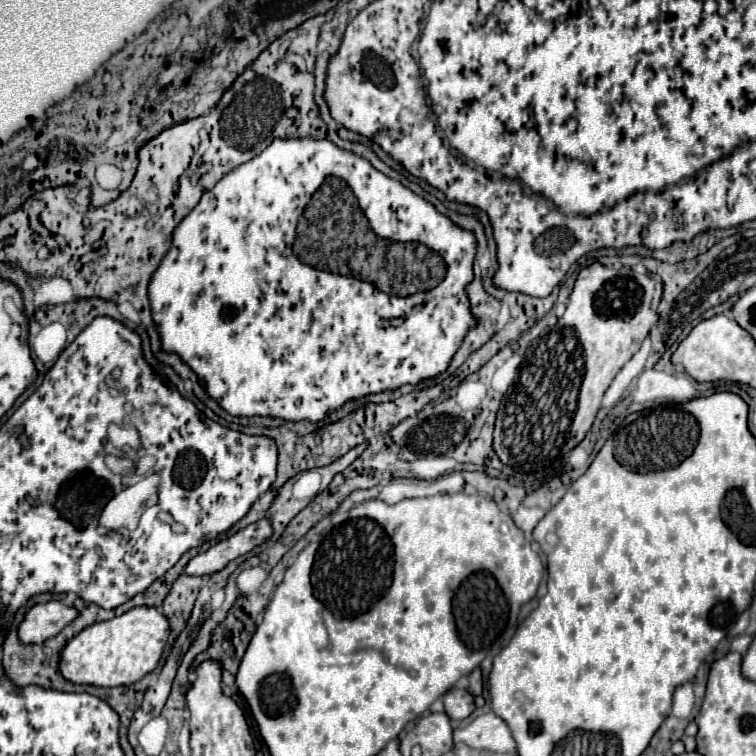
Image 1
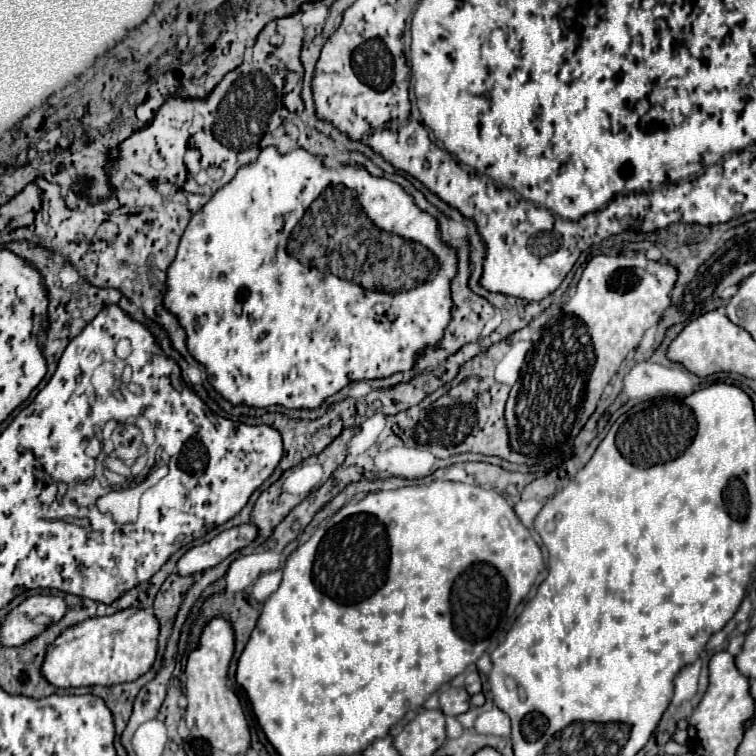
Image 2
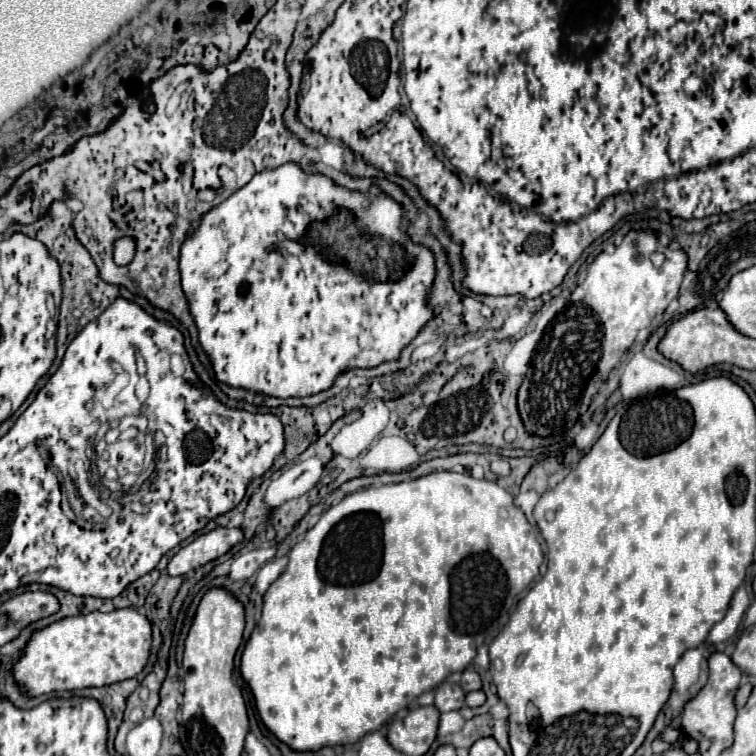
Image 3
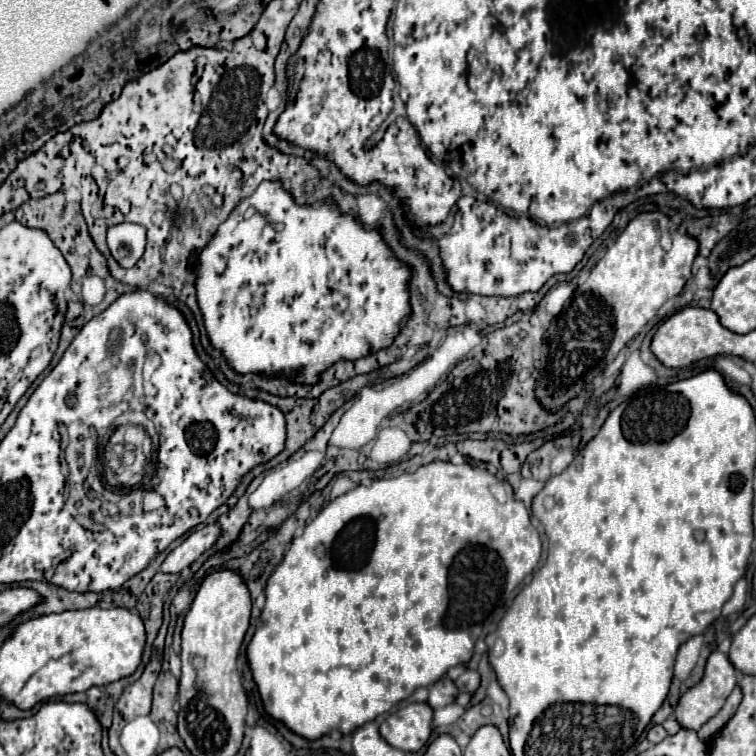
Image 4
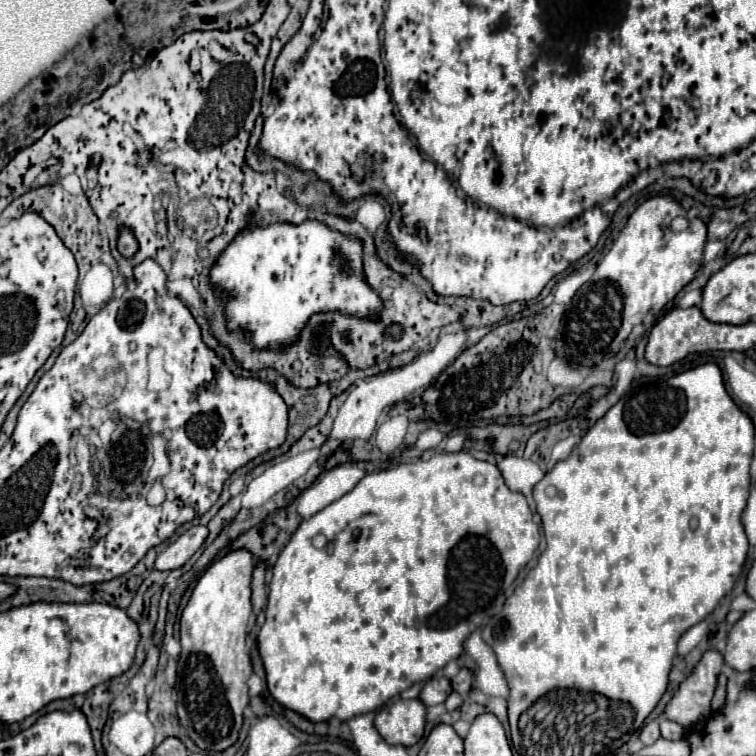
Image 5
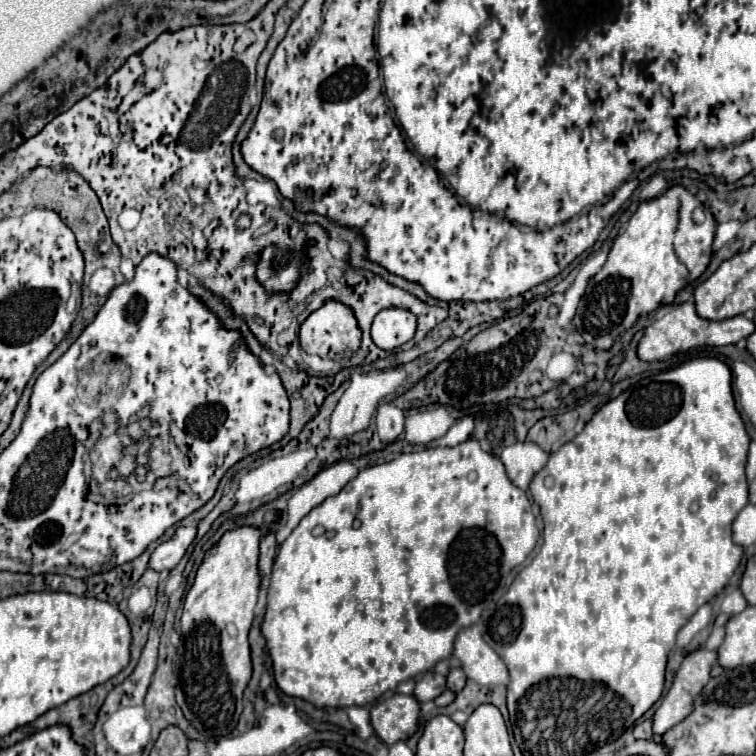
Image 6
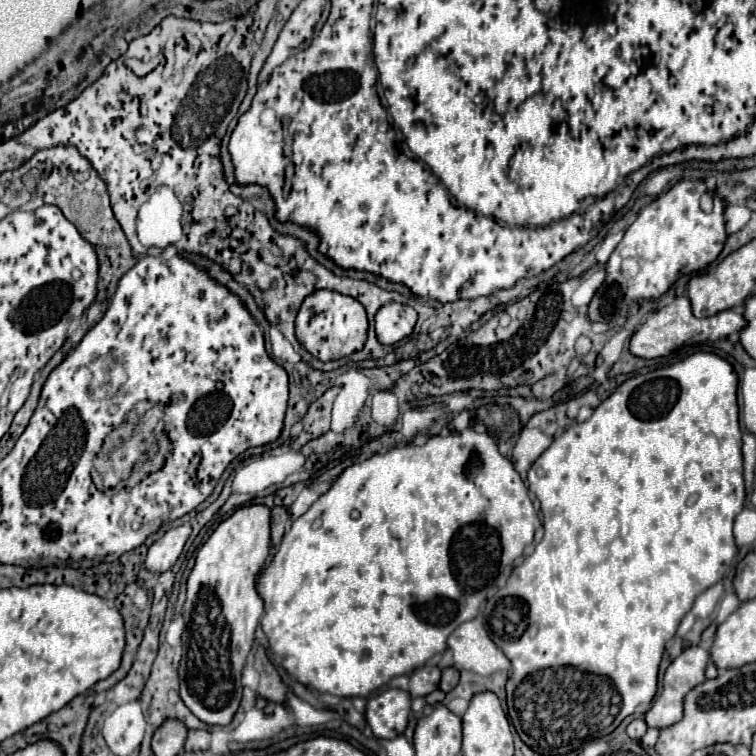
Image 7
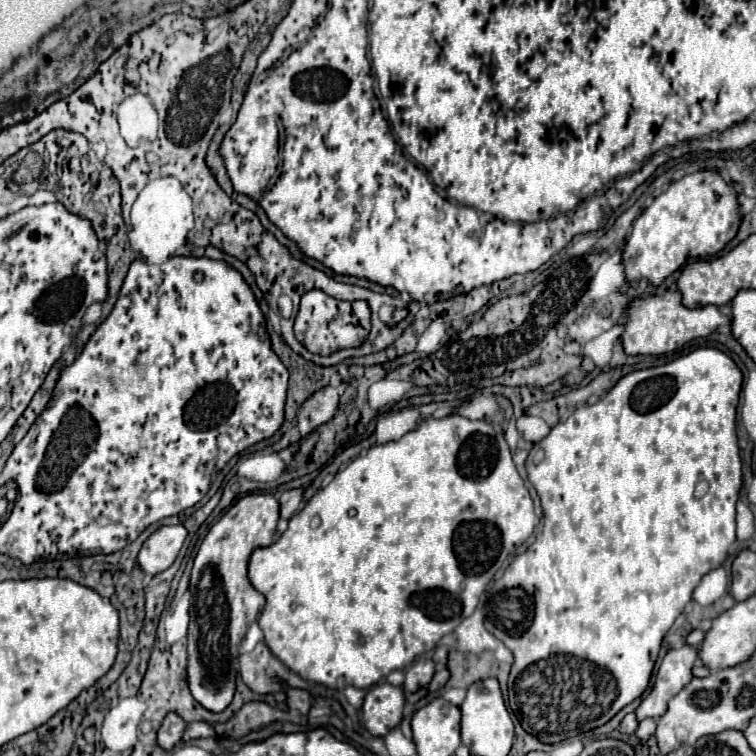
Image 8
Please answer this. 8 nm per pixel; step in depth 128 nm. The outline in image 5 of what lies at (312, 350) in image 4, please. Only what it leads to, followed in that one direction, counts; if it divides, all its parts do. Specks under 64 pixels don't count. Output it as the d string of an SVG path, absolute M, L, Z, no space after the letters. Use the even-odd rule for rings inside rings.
M304 220L300 224L278 222L256 226L250 222L232 238L232 242L220 252L210 268L210 284L222 292L224 316L228 330L250 332L250 344L254 350L280 350L292 346L304 324L318 312L336 312L362 320L378 320L382 312L382 298L366 282L362 268L364 244L358 238L348 238L338 230L328 228L318 220Z

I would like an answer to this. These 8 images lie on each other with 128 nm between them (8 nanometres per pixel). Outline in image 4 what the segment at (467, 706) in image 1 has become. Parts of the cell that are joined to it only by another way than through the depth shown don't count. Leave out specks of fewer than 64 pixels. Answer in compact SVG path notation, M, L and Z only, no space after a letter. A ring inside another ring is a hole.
M444 676L440 678L438 682L434 682L430 686L430 698L428 698L428 704L438 710L438 708L444 708L448 704L454 704L456 702L456 696L458 696L458 688L454 686L454 682Z

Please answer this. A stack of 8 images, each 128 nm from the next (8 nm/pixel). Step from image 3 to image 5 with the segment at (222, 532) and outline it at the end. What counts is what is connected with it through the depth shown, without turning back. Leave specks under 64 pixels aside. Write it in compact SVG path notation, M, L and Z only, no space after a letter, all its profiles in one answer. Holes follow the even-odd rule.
M192 526L186 530L176 542L172 542L166 550L162 550L156 558L156 570L176 570L182 568L192 554L206 542L208 528L206 526Z

